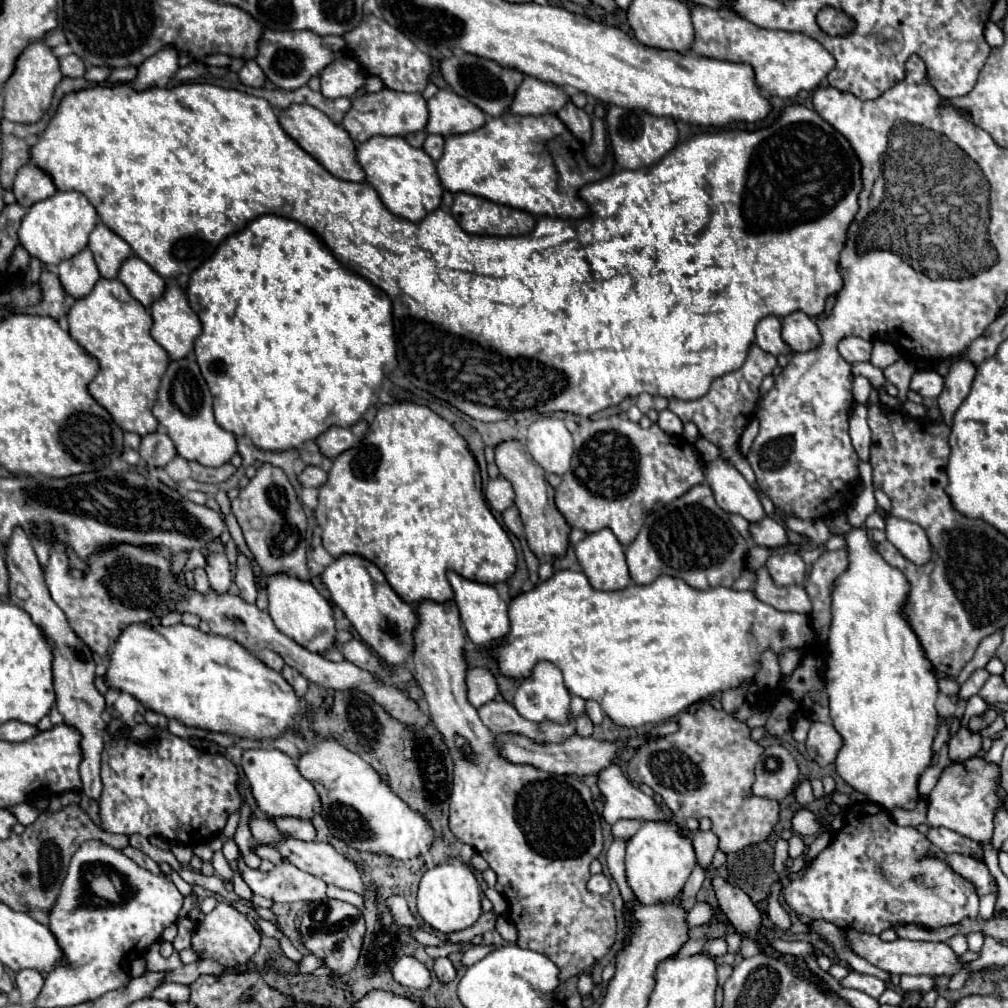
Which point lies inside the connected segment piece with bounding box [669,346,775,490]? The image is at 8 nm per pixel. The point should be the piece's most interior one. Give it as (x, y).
(720, 415)

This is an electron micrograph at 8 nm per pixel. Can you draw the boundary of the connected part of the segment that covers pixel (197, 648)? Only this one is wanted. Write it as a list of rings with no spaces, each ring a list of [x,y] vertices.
[[[149,622],[129,624],[113,644],[113,650],[109,654],[109,666],[107,666],[107,672],[105,672],[105,682],[107,682],[109,688],[115,688],[115,690],[121,690],[125,694],[135,696],[145,708],[155,710],[157,714],[165,714],[169,720],[175,718],[177,722],[181,722],[189,728],[201,728],[201,730],[209,730],[209,732],[223,732],[223,734],[231,734],[231,736],[239,736],[239,738],[253,738],[253,740],[255,738],[257,740],[271,740],[271,738],[281,736],[285,732],[285,728],[297,728],[295,712],[299,708],[299,698],[295,696],[293,688],[285,682],[285,678],[279,672],[267,668],[261,660],[257,660],[249,650],[245,650],[235,640],[229,640],[229,638],[223,638],[223,636],[211,636],[211,634],[201,632],[199,628],[185,626],[185,624],[175,624],[175,626],[151,626]]]

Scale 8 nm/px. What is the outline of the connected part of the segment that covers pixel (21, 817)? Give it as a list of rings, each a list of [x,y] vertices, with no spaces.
[[[15,804],[15,806],[7,807],[7,809],[11,810],[11,812],[17,816],[17,820],[19,820],[23,826],[33,824],[35,818],[41,814],[39,808],[33,808],[33,806],[29,806],[29,804]]]

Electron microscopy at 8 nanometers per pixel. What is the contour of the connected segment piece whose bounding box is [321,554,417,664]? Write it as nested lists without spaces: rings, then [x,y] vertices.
[[[343,554],[335,558],[329,566],[325,566],[321,580],[331,592],[333,602],[345,612],[353,628],[361,634],[361,638],[389,664],[411,664],[413,652],[413,628],[417,626],[417,616],[413,608],[401,600],[395,590],[389,586],[385,574],[365,560],[363,556]]]

